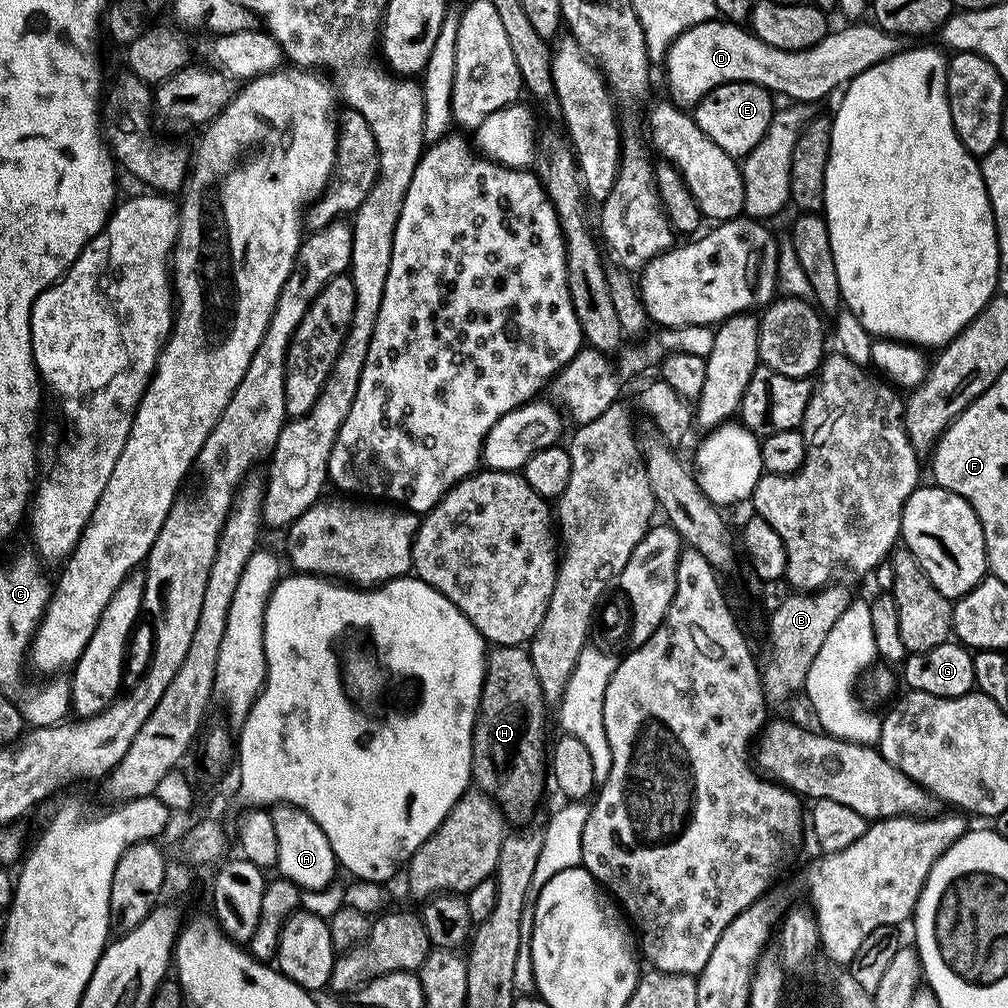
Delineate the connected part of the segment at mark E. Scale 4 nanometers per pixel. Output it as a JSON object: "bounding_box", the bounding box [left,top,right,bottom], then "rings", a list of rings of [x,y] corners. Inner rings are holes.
{"bounding_box":[694,84,774,158],"rings":[[[719,84],[695,105],[694,119],[705,134],[726,150],[726,154],[743,158],[758,146],[767,132],[774,113],[772,100],[773,93],[757,84]]]}

